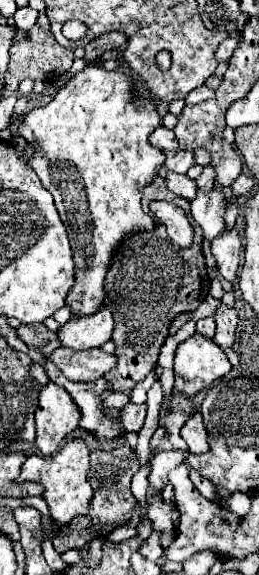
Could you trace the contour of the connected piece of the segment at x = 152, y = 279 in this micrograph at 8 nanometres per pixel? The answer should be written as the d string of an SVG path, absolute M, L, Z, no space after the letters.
M160 175L144 189L144 211L149 210L150 201L154 199L168 201L176 207L181 207L194 226L195 236L192 247L184 249L168 239L164 225L156 225L154 231L134 233L126 237L126 241L114 255L110 273L106 275L104 307L110 307L114 313L116 327L112 339L116 343L114 355L118 357L118 363L104 377L108 379L110 387L120 393L132 393L136 381L142 381L156 367L160 347L168 337L172 319L176 319L182 313L194 311L208 295L210 285L202 255L201 244L204 237L202 229L192 219L190 201L170 193L166 189L166 181Z

